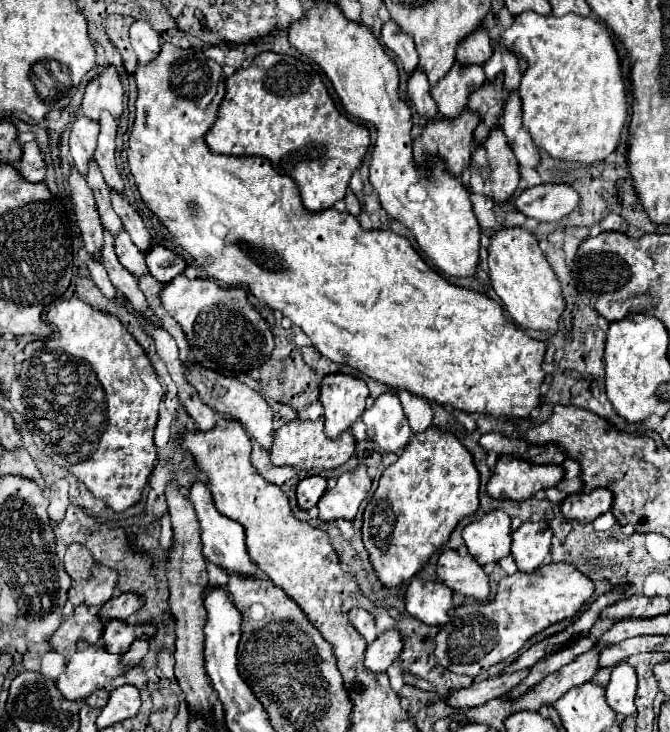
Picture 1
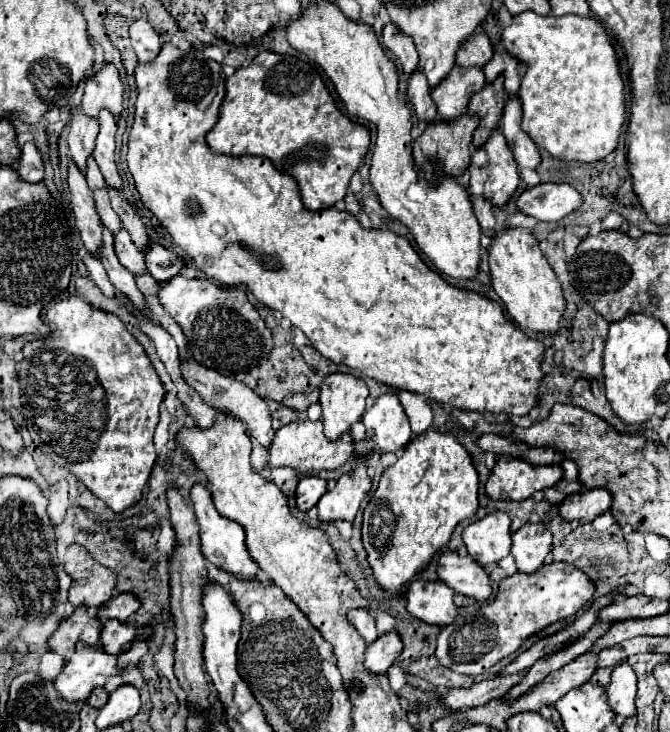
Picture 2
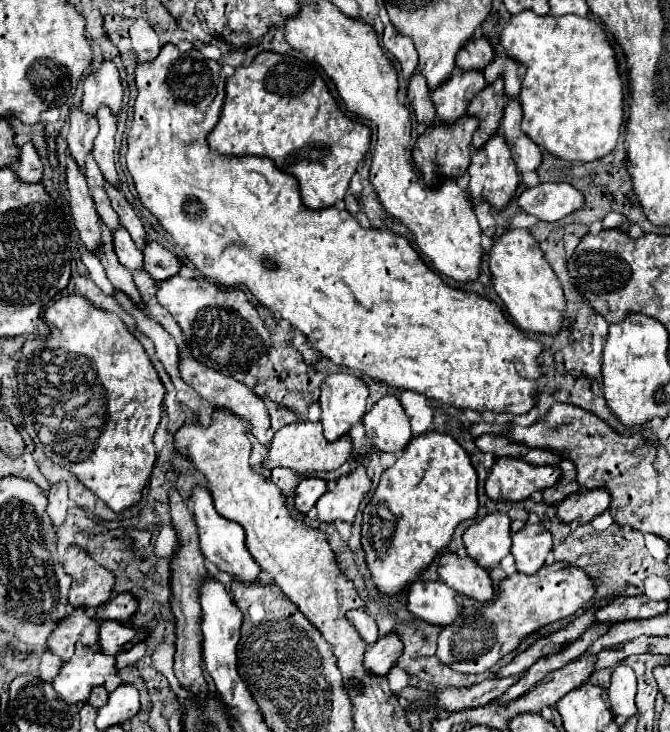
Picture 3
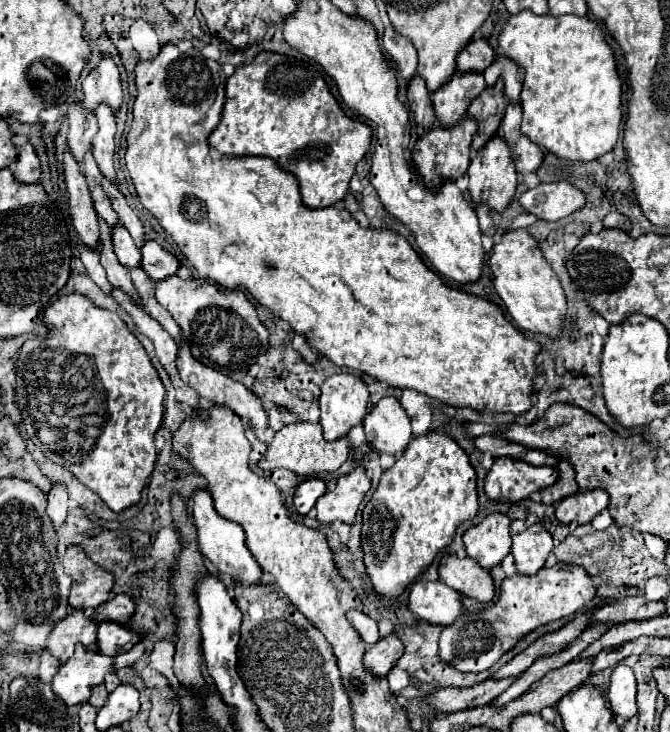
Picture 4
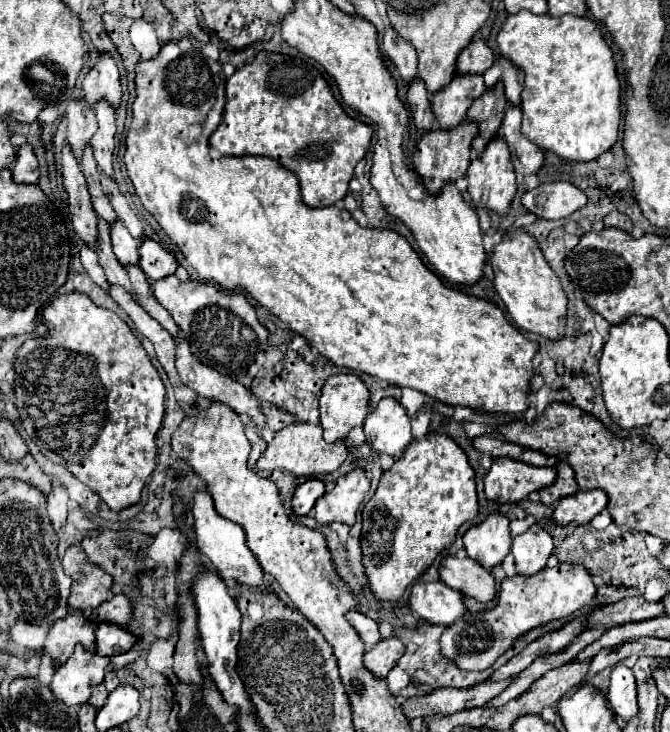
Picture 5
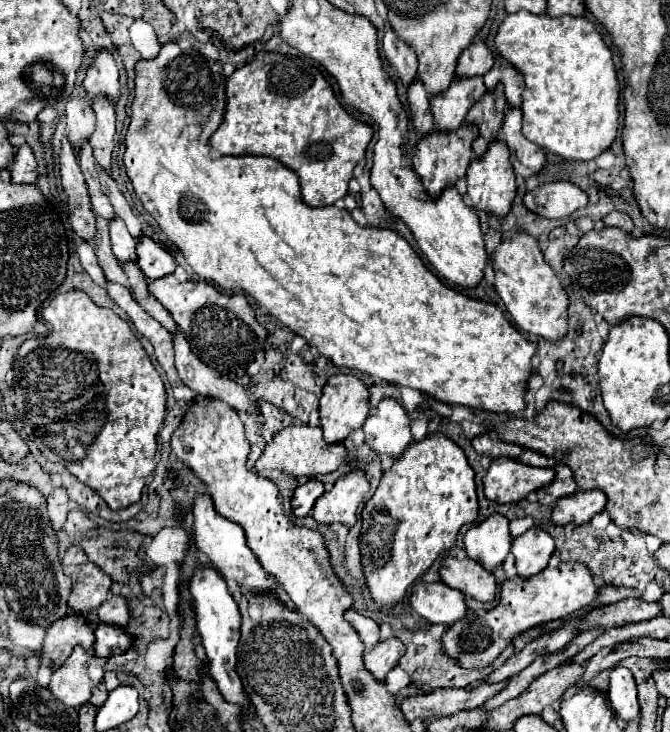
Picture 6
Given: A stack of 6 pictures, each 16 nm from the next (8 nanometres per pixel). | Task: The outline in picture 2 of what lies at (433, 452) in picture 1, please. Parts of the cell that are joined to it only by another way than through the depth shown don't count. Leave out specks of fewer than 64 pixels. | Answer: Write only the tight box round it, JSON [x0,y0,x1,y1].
[362,428,478,590]

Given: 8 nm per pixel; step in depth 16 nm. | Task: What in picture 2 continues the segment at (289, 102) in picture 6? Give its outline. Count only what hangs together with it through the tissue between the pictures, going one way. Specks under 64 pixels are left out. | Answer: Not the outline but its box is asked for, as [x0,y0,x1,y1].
[206,52,370,210]

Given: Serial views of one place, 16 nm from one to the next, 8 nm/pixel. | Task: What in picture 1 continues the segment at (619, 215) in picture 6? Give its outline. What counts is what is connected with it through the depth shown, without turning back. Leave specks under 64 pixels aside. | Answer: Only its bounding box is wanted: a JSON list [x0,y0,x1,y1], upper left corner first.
[600,214,628,232]

